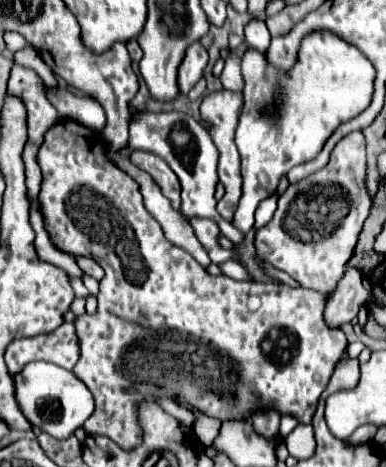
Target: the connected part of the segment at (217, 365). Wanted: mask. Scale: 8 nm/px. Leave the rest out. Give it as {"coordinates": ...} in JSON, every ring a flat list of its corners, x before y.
{"coordinates":[[62,119,46,133,40,153,38,153,38,163,42,167,42,189,38,193,38,201,40,201,42,215,44,215,44,229,48,231,50,241,60,251,66,251,70,255,84,255,84,257,98,261,106,273,104,279,100,281,98,313,96,315,85,313,76,319,76,333,80,337,80,361,76,363,74,373,86,383,86,387,92,391,94,401,96,401,94,415,84,423,86,433,104,435,104,437,112,439,114,443,118,443,122,449,130,451,130,449,138,447,138,443,142,443,142,427,138,423,138,405,142,401,158,403,164,397,174,399,174,395,182,395,182,399,186,399,186,403,190,403,190,407,198,407,198,411,202,411,202,415,210,415,218,421,250,421,252,411,258,411,258,409,260,411,274,409,280,415,292,415,298,423,312,421,312,415,318,405,318,397,326,389,326,385,332,377,334,365,348,345,342,329,328,327,322,317,324,301,326,301,324,293,304,289,304,287,290,287,284,283,254,283,254,281,246,283,246,281,234,281,226,275,220,275,220,277,210,275,190,253,174,247,164,237,158,221,142,205,142,195,140,195,136,181,132,177,128,177,124,171,116,169,106,159,106,143,102,141,102,135,82,127,74,119]]}

